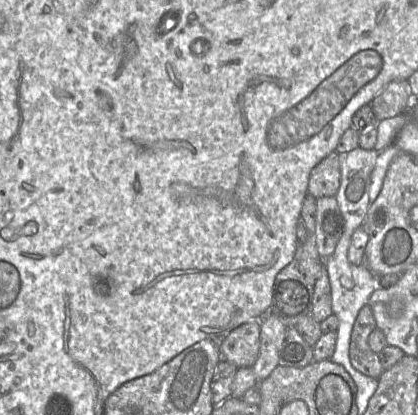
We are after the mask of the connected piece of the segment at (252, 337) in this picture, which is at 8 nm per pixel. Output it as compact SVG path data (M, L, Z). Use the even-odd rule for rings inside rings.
M250 320L219 341L221 359L238 368L252 367L260 350L260 320Z

